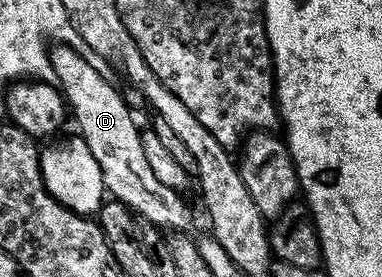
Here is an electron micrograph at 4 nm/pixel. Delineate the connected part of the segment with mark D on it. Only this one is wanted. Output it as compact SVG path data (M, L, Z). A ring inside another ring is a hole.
M66 43L52 44L49 49L51 71L69 106L73 121L75 117L75 125L79 128L78 136L87 144L89 151L93 151L93 159L97 159L97 167L101 167L104 190L114 200L129 206L143 221L151 221L163 231L190 230L191 213L187 210L186 203L182 201L183 197L161 183L149 167L148 160L145 159L144 148L141 147L141 129L140 126L135 126L135 117L131 114L126 99L78 53L79 51L78 48Z

